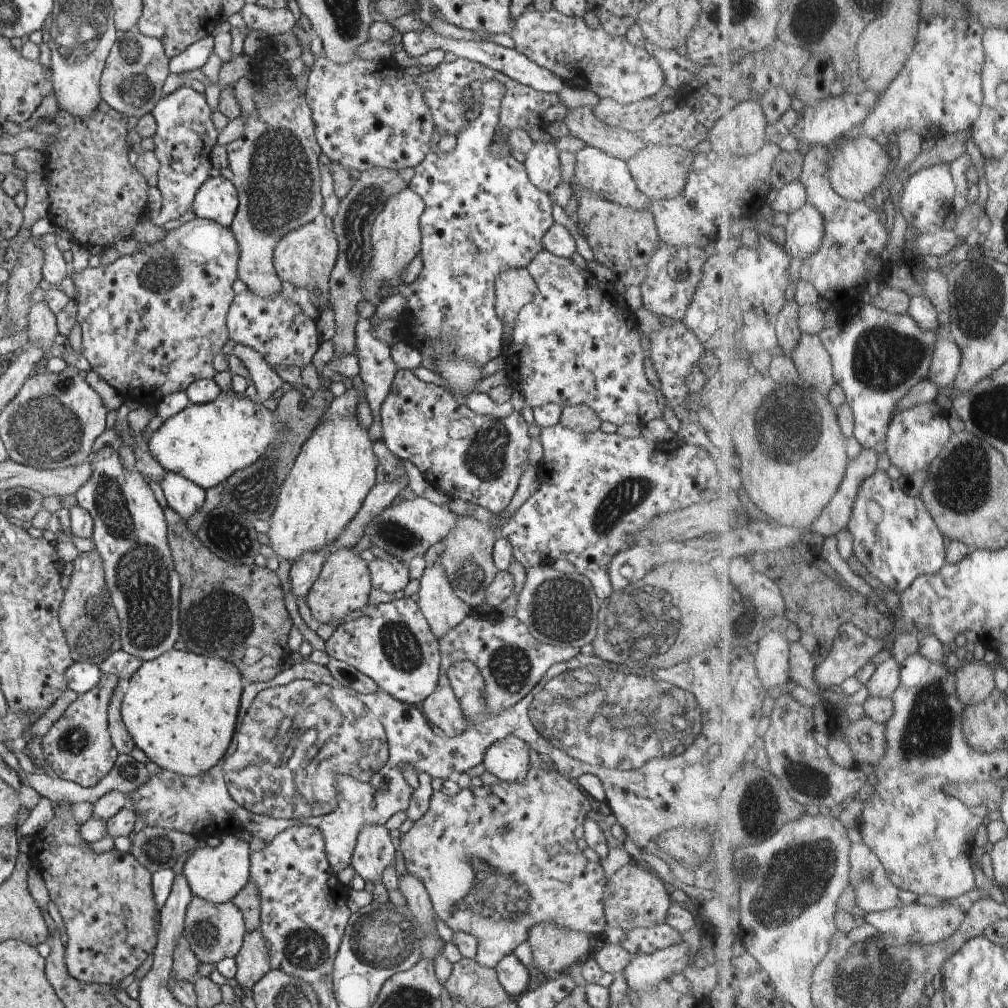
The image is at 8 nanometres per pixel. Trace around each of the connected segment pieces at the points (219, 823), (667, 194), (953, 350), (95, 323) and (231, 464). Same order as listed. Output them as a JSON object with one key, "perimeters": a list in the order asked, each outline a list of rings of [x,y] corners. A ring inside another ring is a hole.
{"perimeters":[[[[221,763],[196,776],[182,776],[162,769],[155,775],[150,774],[150,780],[142,784],[131,797],[134,799],[131,808],[136,809],[146,820],[146,826],[192,835],[201,841],[207,837],[224,838],[226,835],[248,831],[268,845],[282,830],[292,826],[289,819],[261,820],[260,815],[248,812],[232,799],[222,774]]],[[[646,145],[627,161],[628,169],[639,191],[652,200],[674,199],[683,194],[695,152],[678,146]]],[[[942,336],[941,340],[938,340],[938,352],[934,358],[933,371],[930,372],[929,380],[941,388],[954,387],[962,370],[963,360],[962,346]]],[[[194,218],[192,222],[183,223],[182,226],[174,230],[166,230],[166,236],[158,242],[142,246],[142,250],[137,250],[130,256],[121,255],[116,262],[109,266],[100,265],[98,268],[86,268],[80,272],[80,276],[71,274],[72,282],[80,292],[78,304],[77,322],[82,332],[82,355],[90,363],[92,371],[96,372],[100,378],[104,379],[112,388],[122,396],[125,401],[132,401],[146,405],[155,409],[165,396],[186,391],[192,382],[200,379],[213,379],[216,370],[212,366],[212,360],[220,353],[222,347],[229,340],[226,328],[228,310],[235,298],[233,284],[238,279],[238,260],[240,250],[238,242],[232,234],[230,227],[224,227],[209,219]]],[[[223,393],[204,404],[190,404],[178,414],[165,420],[150,436],[148,450],[165,471],[171,471],[192,480],[204,491],[227,479],[264,456],[268,446],[275,446],[281,433],[274,412],[244,394]]]]}

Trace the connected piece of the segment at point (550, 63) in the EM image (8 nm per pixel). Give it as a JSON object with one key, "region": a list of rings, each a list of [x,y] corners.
{"region":[[[555,9],[548,12],[526,11],[515,20],[514,29],[508,35],[514,40],[515,50],[518,50],[520,54],[524,54],[541,68],[550,70],[564,83],[588,83],[590,90],[600,99],[611,98],[620,104],[644,102],[665,86],[665,75],[660,64],[644,47],[633,46],[624,35],[609,34],[601,25],[598,28],[592,28],[586,24],[583,17],[563,16]]]}

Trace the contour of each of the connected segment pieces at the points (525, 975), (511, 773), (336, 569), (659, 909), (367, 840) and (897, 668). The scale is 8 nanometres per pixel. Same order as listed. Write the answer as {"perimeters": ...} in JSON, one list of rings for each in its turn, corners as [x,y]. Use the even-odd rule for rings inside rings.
{"perimeters":[[[[512,953],[502,958],[496,967],[498,981],[500,985],[508,992],[511,999],[517,1000],[530,982],[529,971],[520,963],[520,960]]],[[[515,735],[502,738],[486,750],[485,771],[505,782],[522,782],[530,770],[530,749]]],[[[340,548],[326,556],[318,578],[306,596],[312,616],[323,624],[338,622],[340,618],[361,611],[369,603],[372,590],[371,577],[366,560],[362,560],[350,548]]],[[[634,861],[620,868],[607,880],[603,904],[607,925],[626,931],[654,928],[665,924],[668,908],[672,904],[671,888],[643,863]]],[[[366,824],[358,834],[351,866],[364,882],[382,882],[384,870],[396,864],[395,853],[385,826]]],[[[894,656],[881,664],[876,675],[867,684],[871,696],[893,698],[902,686],[903,664]]]]}

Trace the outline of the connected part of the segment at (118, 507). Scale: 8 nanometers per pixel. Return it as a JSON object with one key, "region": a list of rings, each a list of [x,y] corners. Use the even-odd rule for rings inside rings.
{"region":[[[100,448],[100,452],[89,461],[92,466],[92,476],[76,492],[76,498],[80,502],[80,507],[84,506],[93,519],[91,540],[102,560],[106,588],[110,592],[110,600],[116,610],[120,626],[121,649],[134,658],[140,658],[142,662],[152,661],[173,650],[174,644],[181,638],[179,599],[182,584],[177,570],[174,569],[164,510],[156,501],[154,492],[146,480],[137,471],[126,470],[122,465],[119,452],[114,448]]]}

